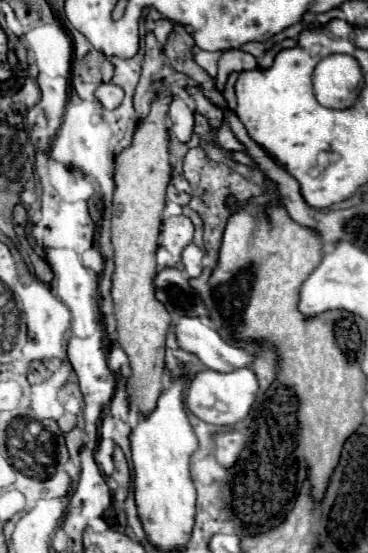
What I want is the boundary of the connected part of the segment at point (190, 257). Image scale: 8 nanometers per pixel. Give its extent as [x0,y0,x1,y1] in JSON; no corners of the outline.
[182,243,204,277]

